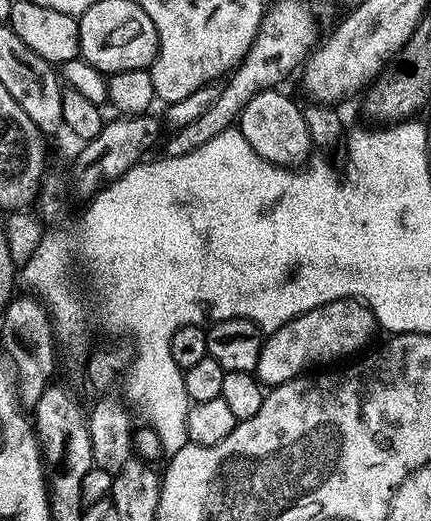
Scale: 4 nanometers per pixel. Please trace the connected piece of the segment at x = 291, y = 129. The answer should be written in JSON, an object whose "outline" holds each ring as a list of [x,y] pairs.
{"outline":[[[278,88],[263,89],[245,106],[239,115],[237,128],[263,160],[280,167],[299,167],[313,151],[309,127],[303,118],[304,110]]]}

